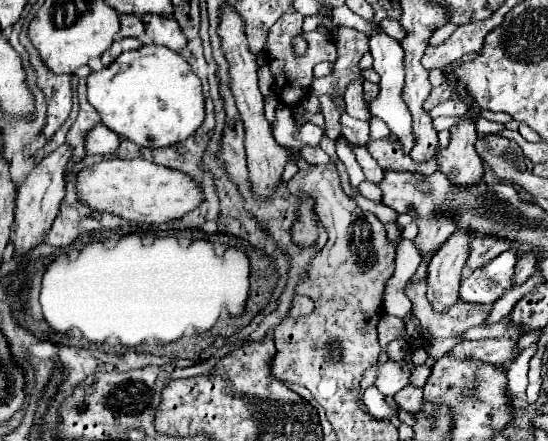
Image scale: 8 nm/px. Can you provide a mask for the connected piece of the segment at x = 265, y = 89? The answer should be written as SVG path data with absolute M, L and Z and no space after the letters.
M265 63L258 70L258 85L259 89L264 97L270 94L274 79L269 69L269 64Z

